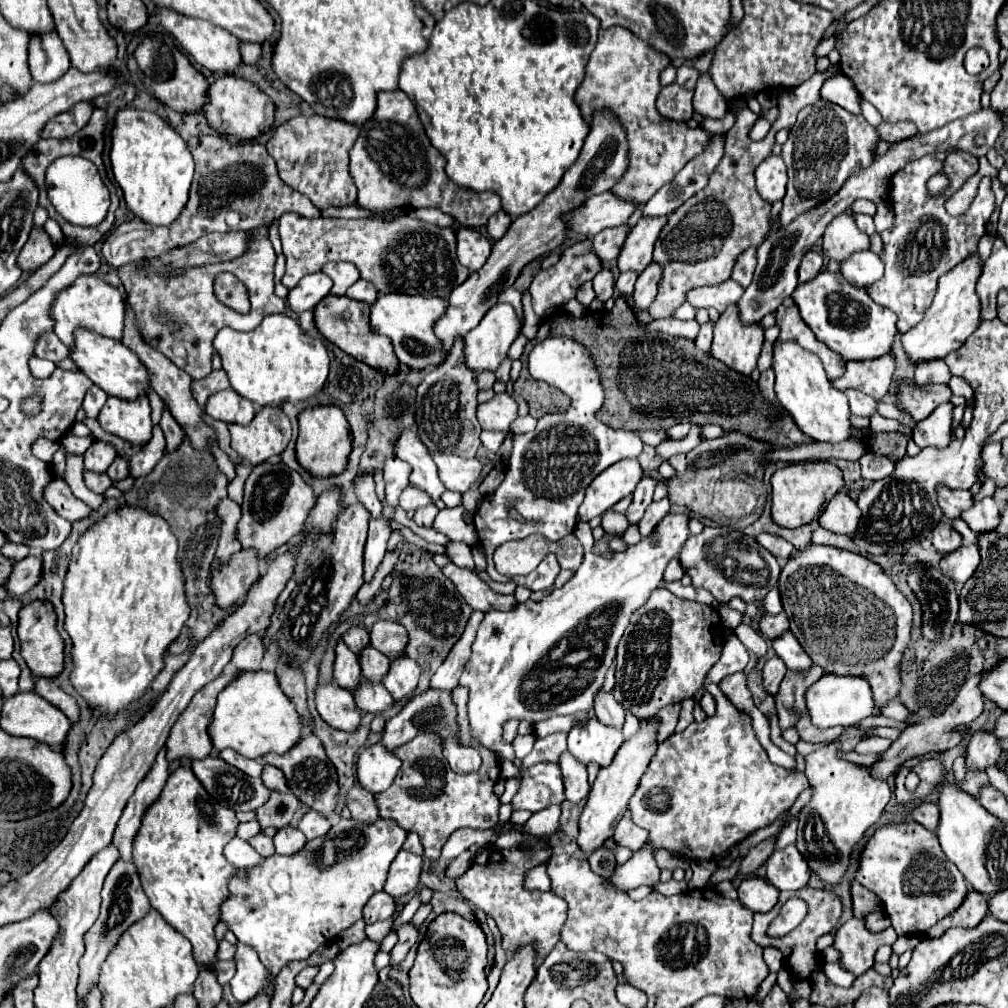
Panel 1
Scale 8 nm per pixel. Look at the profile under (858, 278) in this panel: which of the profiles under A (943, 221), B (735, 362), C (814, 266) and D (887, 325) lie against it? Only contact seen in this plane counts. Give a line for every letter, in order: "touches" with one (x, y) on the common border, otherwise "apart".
A: touches (882, 273)
B: apart
C: apart
D: touches (850, 283)

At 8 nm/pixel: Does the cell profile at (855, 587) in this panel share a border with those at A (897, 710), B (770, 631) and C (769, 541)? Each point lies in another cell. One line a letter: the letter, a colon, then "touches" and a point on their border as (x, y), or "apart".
A: touches (886, 703)
B: touches (788, 618)
C: touches (789, 559)

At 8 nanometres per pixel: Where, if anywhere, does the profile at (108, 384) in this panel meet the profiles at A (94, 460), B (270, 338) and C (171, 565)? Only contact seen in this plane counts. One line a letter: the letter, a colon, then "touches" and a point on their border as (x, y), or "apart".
A: apart
B: apart
C: apart

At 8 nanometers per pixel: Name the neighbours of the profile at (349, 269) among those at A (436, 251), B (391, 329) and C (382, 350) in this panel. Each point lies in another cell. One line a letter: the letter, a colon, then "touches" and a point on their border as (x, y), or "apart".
A: touches (344, 261)
B: apart
C: touches (336, 295)

